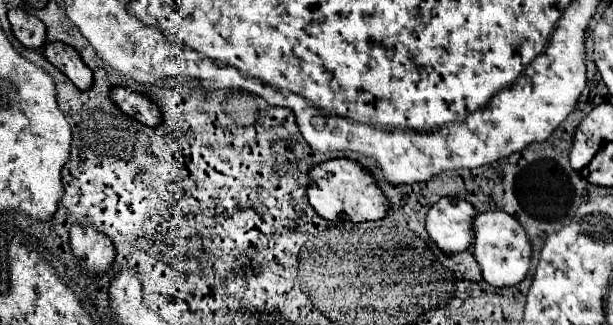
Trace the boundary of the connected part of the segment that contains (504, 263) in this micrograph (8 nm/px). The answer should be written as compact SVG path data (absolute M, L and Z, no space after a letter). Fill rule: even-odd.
M503 211L479 213L475 219L473 255L483 269L483 279L495 287L511 287L525 279L531 265L531 239L519 221Z

